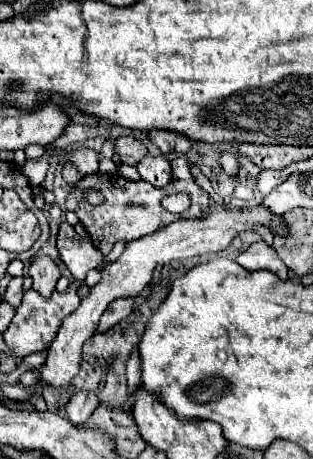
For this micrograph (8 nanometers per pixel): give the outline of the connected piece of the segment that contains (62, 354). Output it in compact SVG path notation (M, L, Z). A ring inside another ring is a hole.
M255 206L255 208L243 208L243 210L219 210L219 212L211 212L203 218L179 218L177 222L165 226L163 230L157 230L153 234L127 242L123 254L113 264L107 264L101 270L99 284L95 284L89 290L89 294L81 300L81 306L63 320L63 326L59 328L59 334L51 342L49 356L41 368L43 380L51 386L67 384L79 372L81 346L85 340L89 340L95 334L95 326L97 326L103 310L109 306L109 302L113 302L117 298L135 298L151 282L153 270L157 266L165 266L173 260L183 262L191 256L205 254L205 252L219 252L219 250L227 248L227 244L239 232L251 230L255 224L263 224L271 232L285 232L283 222L275 214L271 214L269 210L263 210L263 206Z

